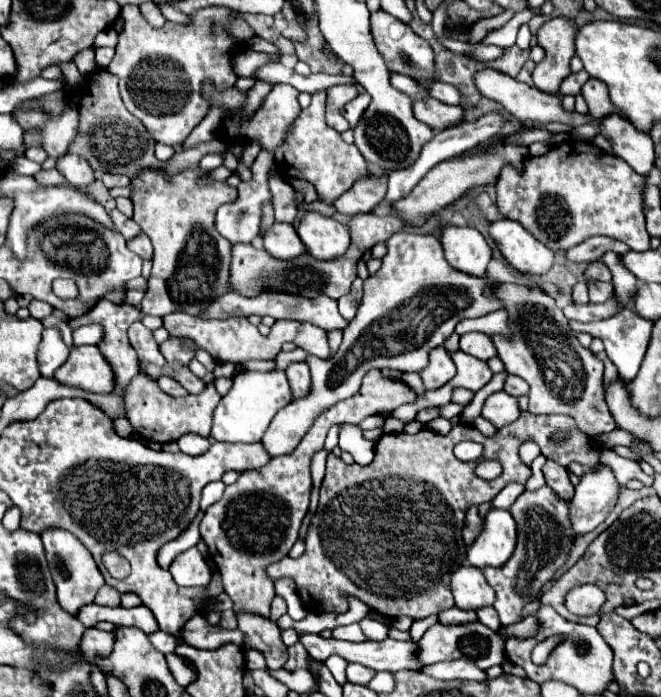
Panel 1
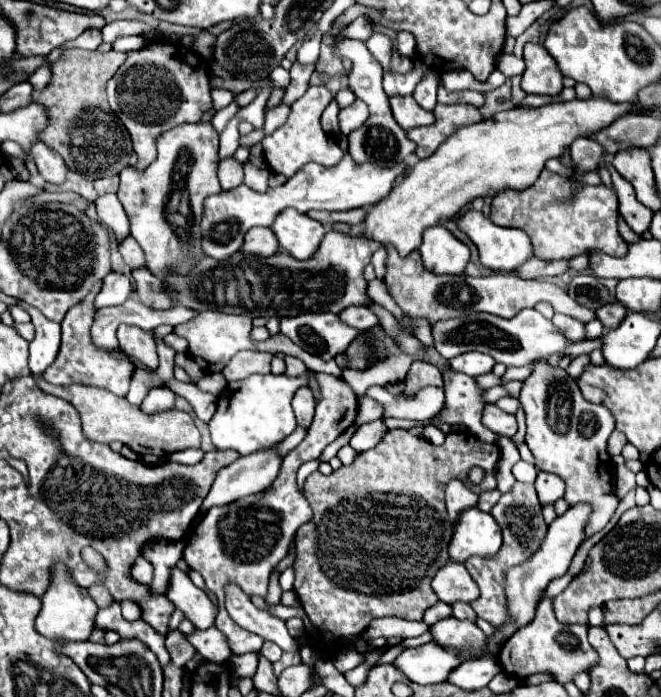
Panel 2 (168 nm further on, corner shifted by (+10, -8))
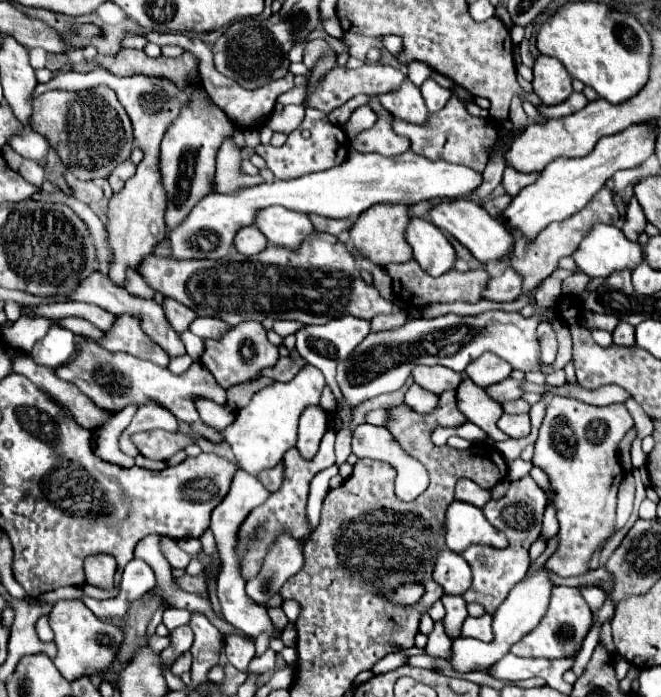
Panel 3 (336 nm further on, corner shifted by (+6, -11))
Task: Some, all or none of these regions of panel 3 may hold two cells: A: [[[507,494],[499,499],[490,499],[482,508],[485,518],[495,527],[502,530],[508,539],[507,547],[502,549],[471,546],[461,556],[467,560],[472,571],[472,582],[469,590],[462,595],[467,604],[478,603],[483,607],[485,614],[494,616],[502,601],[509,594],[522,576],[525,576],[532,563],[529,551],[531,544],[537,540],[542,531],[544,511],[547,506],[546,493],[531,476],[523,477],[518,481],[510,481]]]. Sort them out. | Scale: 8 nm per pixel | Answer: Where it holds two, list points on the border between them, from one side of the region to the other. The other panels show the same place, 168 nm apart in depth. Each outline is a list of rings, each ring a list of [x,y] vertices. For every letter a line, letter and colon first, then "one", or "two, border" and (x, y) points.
A: one

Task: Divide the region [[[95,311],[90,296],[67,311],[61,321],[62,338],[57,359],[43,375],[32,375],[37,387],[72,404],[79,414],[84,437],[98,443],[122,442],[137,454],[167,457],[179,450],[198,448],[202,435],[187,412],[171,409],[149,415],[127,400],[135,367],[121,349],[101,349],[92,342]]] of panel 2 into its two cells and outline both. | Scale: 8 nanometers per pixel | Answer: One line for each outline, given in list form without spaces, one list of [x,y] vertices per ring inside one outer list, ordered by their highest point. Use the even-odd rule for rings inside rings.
[[[90,296],[67,311],[64,320],[61,321],[62,338],[57,359],[43,372],[43,378],[53,385],[92,386],[112,392],[119,397],[127,397],[135,367],[130,357],[121,349],[101,349],[92,342],[91,328],[95,311],[93,299]]]
[[[32,375],[37,387],[47,394],[58,396],[73,405],[79,414],[84,437],[105,445],[122,442],[137,454],[155,454],[169,457],[174,452],[198,448],[202,435],[197,423],[187,412],[171,409],[156,414],[144,414],[140,406],[133,406],[126,397],[119,397],[102,388],[79,384],[53,385],[43,375]]]

